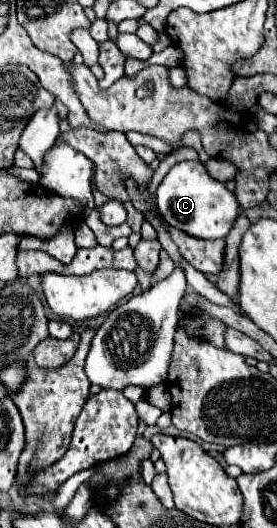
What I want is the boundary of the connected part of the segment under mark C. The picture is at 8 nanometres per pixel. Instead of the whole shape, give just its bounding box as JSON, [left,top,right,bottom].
[155,161,239,239]

